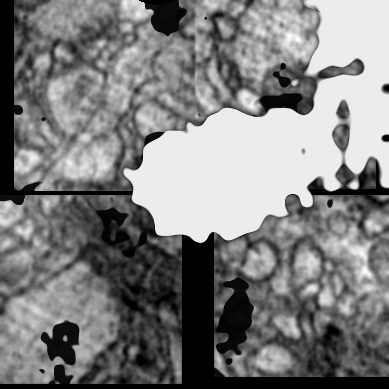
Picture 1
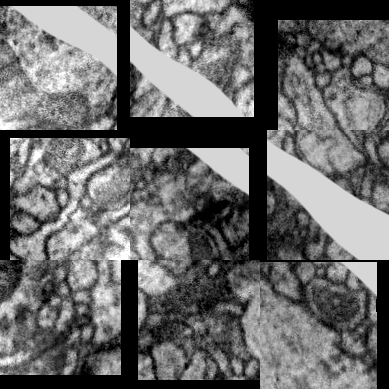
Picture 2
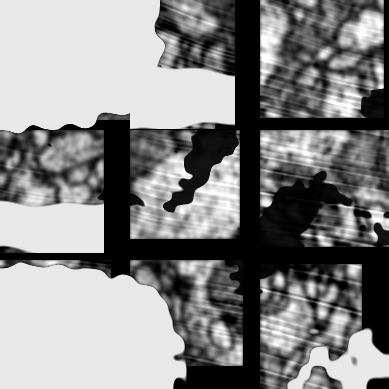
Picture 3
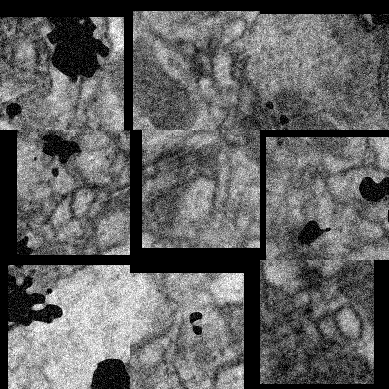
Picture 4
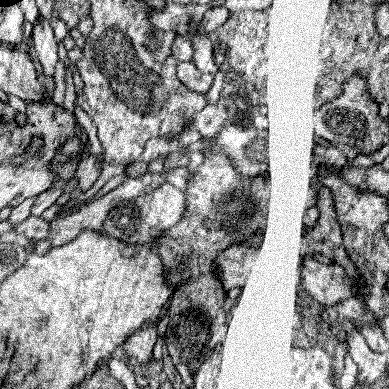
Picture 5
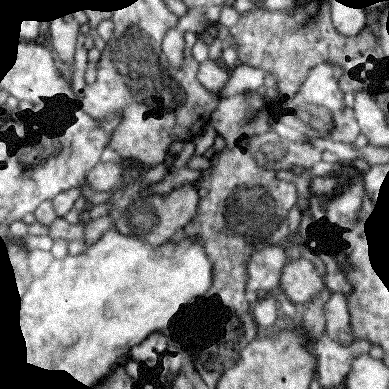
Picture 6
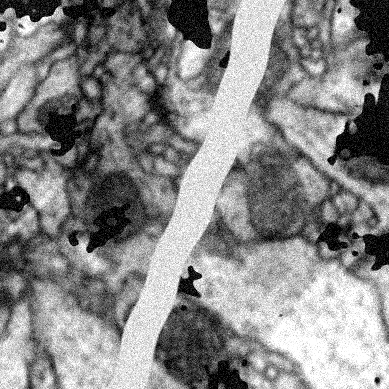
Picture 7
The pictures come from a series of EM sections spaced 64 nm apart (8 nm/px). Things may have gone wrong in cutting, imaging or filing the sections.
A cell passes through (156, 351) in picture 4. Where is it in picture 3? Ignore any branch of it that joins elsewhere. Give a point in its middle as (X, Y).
(312, 75)

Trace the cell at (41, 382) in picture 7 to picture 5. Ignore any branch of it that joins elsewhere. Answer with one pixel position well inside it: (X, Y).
(371, 366)

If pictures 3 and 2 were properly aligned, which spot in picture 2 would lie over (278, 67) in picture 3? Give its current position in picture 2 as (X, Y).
(231, 323)

